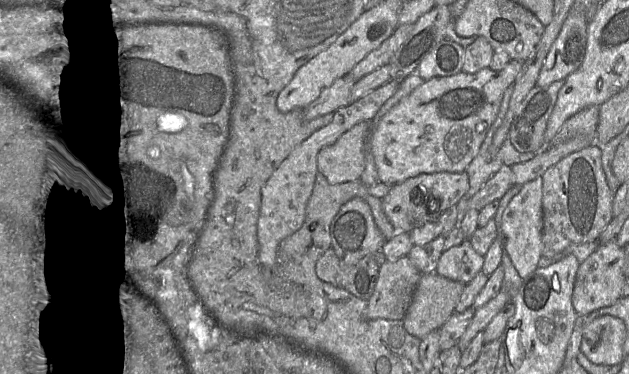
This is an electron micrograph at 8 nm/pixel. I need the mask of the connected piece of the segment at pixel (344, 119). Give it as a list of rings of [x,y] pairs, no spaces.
[[[390,80],[360,99],[339,108],[326,126],[316,130],[295,148],[274,172],[262,189],[262,201],[257,225],[259,243],[258,260],[262,267],[271,269],[277,263],[282,240],[298,231],[304,224],[306,208],[313,193],[318,169],[318,154],[326,146],[334,144],[339,137],[363,121],[371,121],[382,105],[393,96],[401,80]]]

